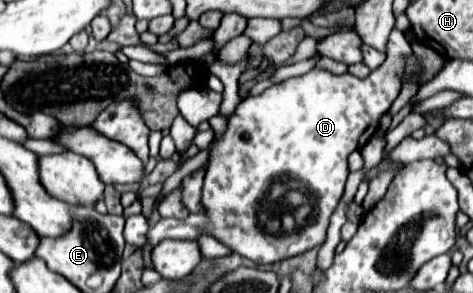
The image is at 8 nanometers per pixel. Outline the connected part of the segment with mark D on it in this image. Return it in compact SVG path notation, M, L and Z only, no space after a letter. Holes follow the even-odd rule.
M392 30L386 62L378 70L370 72L366 80L350 74L336 76L328 70L314 68L302 76L274 84L258 96L242 100L236 106L234 114L228 118L224 134L214 134L214 140L210 144L208 170L204 176L200 200L204 212L190 214L186 220L162 218L148 230L148 242L156 246L168 236L186 236L188 240L196 240L200 234L210 234L232 252L246 256L256 264L274 264L278 260L298 256L324 242L330 216L344 194L344 184L350 172L346 158L350 152L360 150L376 132L380 116L392 106L402 88L402 72L406 66L406 58L410 56L412 48L406 42L404 34L400 30ZM294 212L296 218L290 220L294 220L296 232L284 234L282 220Z

